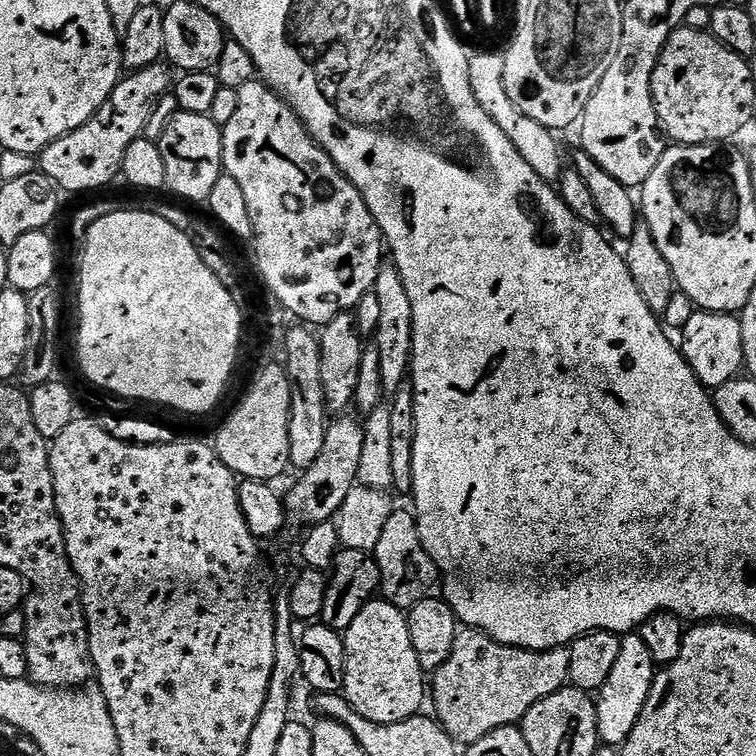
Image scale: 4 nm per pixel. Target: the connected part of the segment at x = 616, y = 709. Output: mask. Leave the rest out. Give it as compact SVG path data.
M625 635L620 641L618 659L610 670L610 678L606 678L595 697L601 745L622 746L628 741L634 726L638 726L638 718L642 714L642 706L646 706L646 698L650 698L650 686L657 671L658 665L654 658L650 658L650 650L646 647L646 642L642 642L640 635Z

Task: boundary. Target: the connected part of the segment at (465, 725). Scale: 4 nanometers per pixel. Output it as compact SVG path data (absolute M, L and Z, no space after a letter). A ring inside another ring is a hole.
M461 627L456 633L452 656L434 672L430 680L430 704L436 707L435 719L452 735L460 746L471 746L486 734L499 728L519 725L524 715L542 698L550 698L569 683L570 654L568 648L552 648L548 652L531 652L525 648L511 648L498 643L478 628Z

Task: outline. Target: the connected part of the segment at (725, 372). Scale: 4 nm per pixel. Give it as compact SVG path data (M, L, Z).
M693 311L690 322L679 329L678 347L684 353L690 370L705 388L714 390L726 382L737 379L744 368L744 347L739 315L731 312Z

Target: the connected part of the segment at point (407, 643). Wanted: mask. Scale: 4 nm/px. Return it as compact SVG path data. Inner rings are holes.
M373 598L350 622L343 632L344 649L346 650L346 674L342 695L362 714L362 718L370 718L370 722L393 724L417 715L420 708L426 704L426 672L419 665L418 654L410 638L410 626L407 615L401 609L395 608L389 600Z

